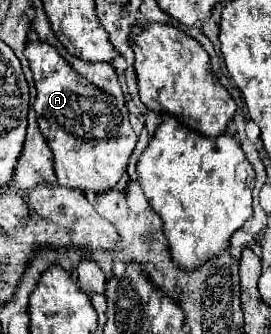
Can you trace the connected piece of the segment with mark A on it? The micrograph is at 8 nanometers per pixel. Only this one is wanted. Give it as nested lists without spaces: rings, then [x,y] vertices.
[[[29,43],[25,51],[33,77],[35,77],[35,87],[37,87],[37,99],[35,99],[35,111],[37,111],[37,123],[39,129],[49,143],[53,151],[53,161],[55,161],[55,173],[59,179],[59,185],[75,189],[75,191],[95,191],[95,193],[107,193],[111,191],[119,179],[123,177],[129,159],[133,155],[137,135],[131,127],[129,111],[123,103],[113,99],[113,95],[107,95],[93,83],[87,83],[81,75],[75,75],[69,67],[69,63],[51,47],[49,43]]]

